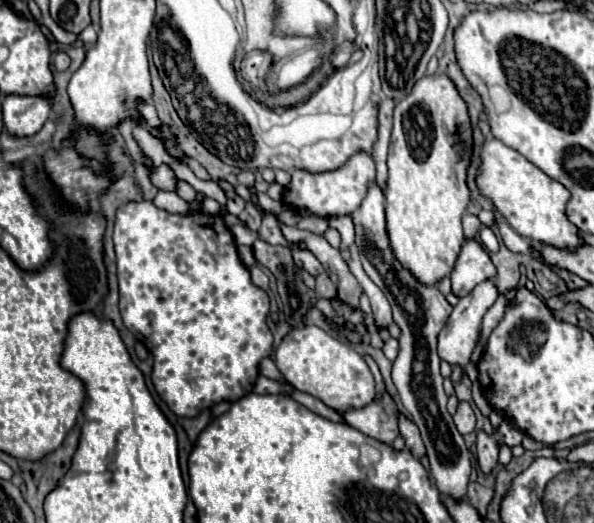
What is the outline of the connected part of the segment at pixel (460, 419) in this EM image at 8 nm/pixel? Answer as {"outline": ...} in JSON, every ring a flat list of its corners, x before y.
{"outline":[[460,402,460,404,458,404,458,410,456,410,456,414,454,414,454,424,456,424,456,428,460,430,460,434,474,432,476,418,474,418,474,410,470,408,468,402]]}

